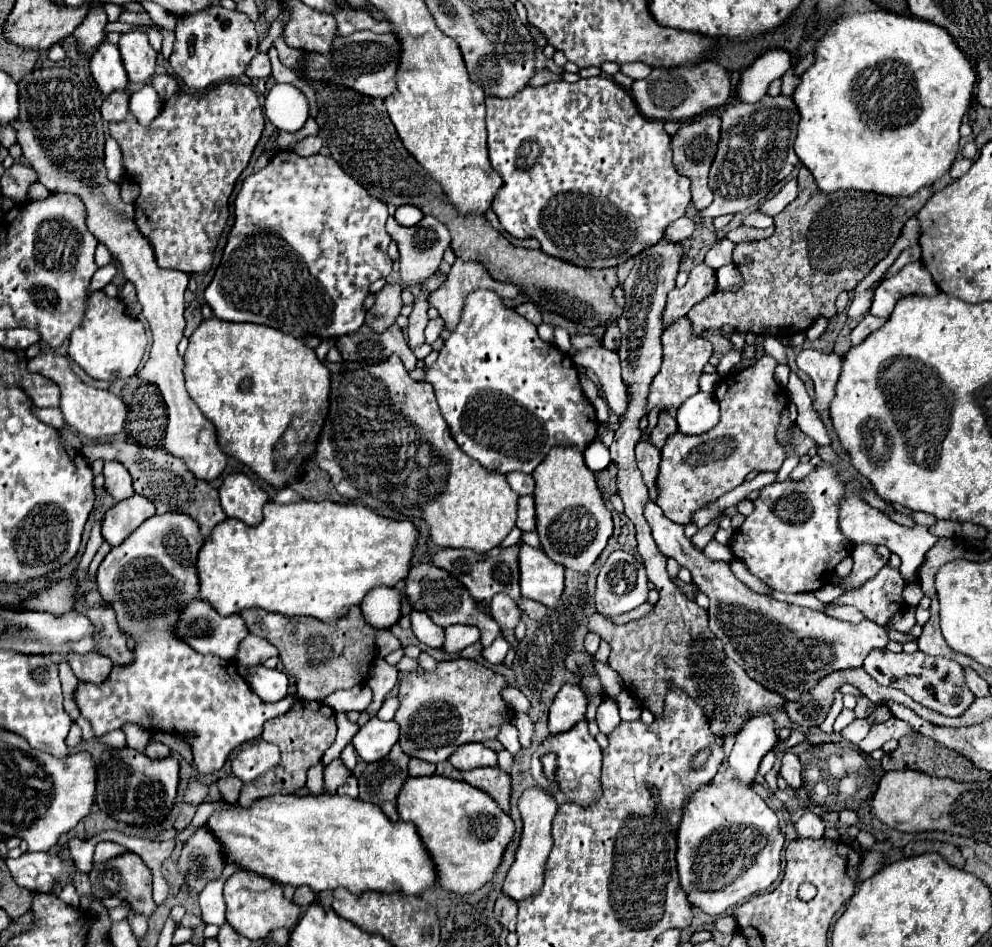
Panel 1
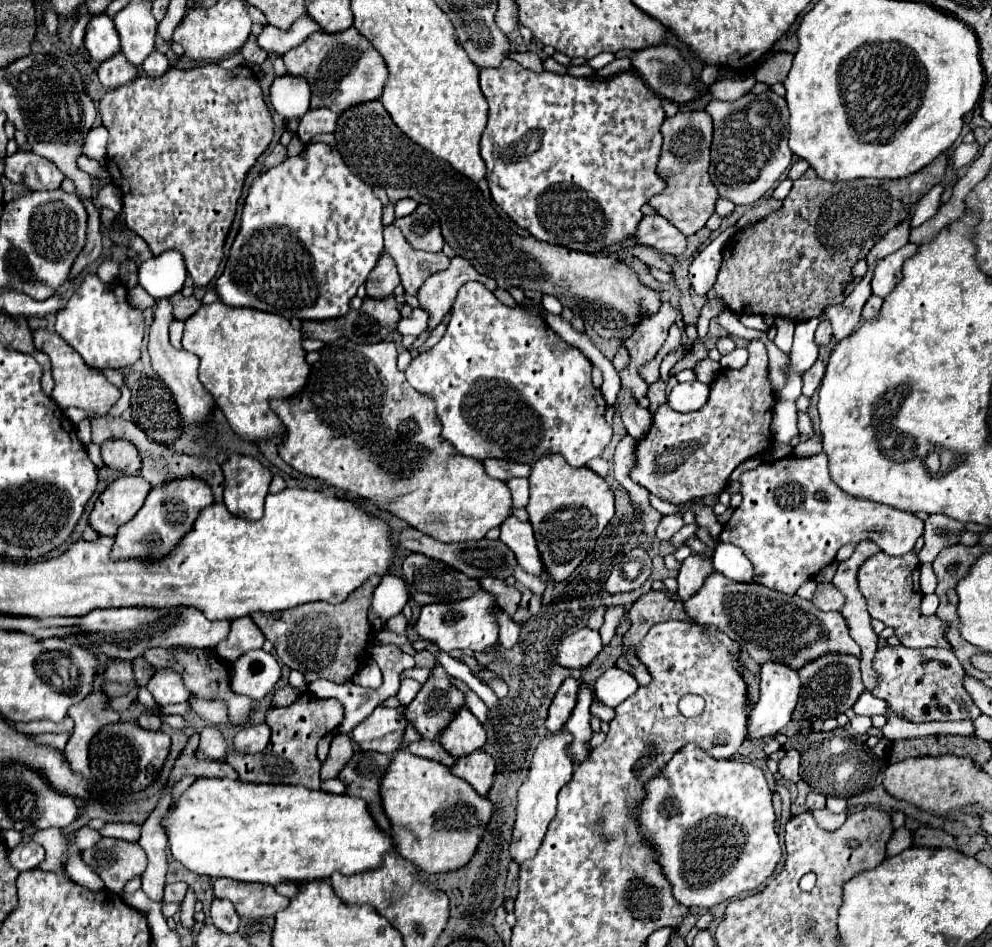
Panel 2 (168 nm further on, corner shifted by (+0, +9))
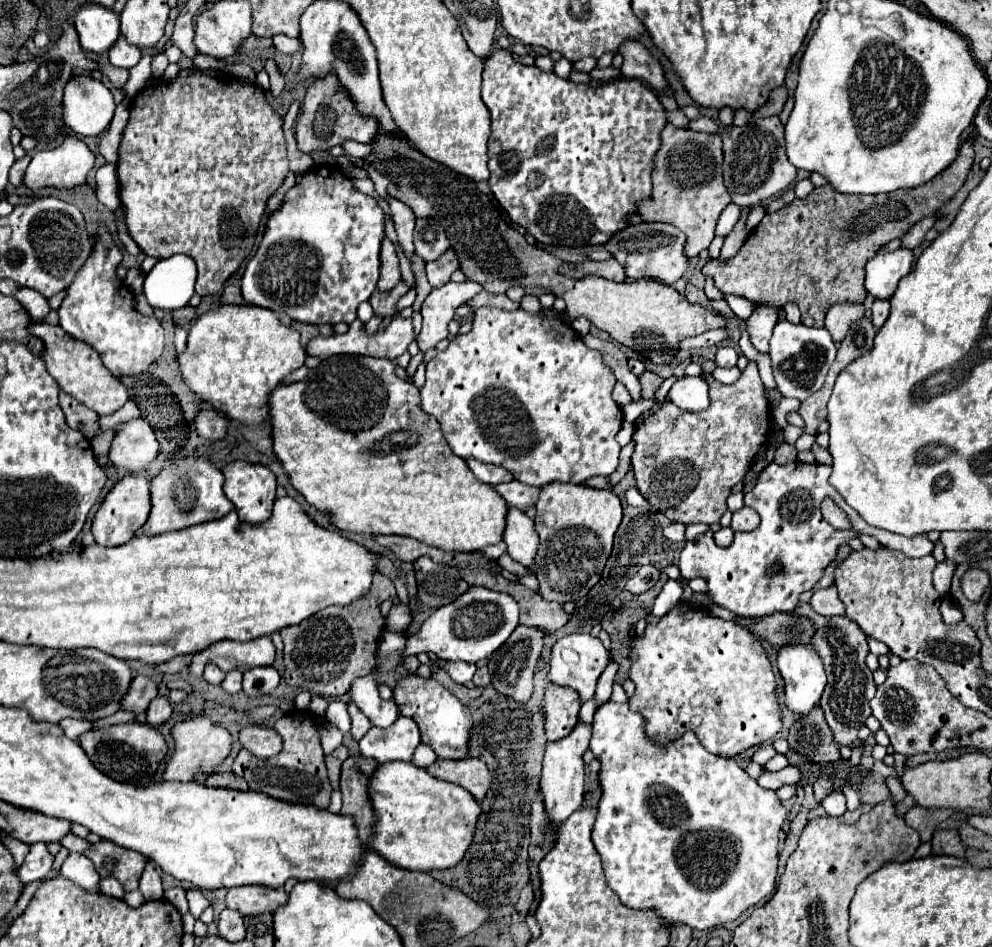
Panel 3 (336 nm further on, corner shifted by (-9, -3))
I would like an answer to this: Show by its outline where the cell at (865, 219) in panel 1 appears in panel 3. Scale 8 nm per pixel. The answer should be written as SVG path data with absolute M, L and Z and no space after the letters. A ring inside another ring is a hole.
M966 140L956 162L918 188L874 196L840 194L830 184L814 188L804 200L794 200L790 206L764 216L734 258L728 262L710 260L702 272L704 276L714 276L716 288L722 294L742 296L754 306L766 304L782 310L788 302L796 302L802 312L802 324L822 328L830 306L838 302L864 302L866 260L882 244L904 236L924 216L936 214L962 188L972 162L972 140Z

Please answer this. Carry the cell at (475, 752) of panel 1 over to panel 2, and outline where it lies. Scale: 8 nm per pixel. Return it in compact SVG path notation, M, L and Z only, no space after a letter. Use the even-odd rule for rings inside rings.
M461 706L459 712L453 716L449 726L439 734L437 742L453 756L461 758L475 750L481 750L485 744L485 730L479 720Z

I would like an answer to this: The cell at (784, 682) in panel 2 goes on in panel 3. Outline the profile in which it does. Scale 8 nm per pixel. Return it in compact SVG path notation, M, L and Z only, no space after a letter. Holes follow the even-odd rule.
M794 644L778 652L776 662L784 680L784 704L794 714L810 712L826 686L826 674L814 648Z

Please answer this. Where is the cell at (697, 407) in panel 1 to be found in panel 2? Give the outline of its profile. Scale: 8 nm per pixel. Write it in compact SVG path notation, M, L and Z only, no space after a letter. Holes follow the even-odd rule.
M683 382L675 384L667 396L667 402L677 412L695 412L699 410L709 396L709 390L701 382Z

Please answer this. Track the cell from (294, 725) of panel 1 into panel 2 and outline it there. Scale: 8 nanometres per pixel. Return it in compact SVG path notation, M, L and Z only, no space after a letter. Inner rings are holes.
M305 692L287 708L269 708L267 726L271 728L271 742L263 752L239 754L231 750L225 760L239 772L243 782L267 782L267 784L301 784L317 790L321 762L317 758L317 742L333 732L343 722L343 706L335 698L321 700L311 692Z

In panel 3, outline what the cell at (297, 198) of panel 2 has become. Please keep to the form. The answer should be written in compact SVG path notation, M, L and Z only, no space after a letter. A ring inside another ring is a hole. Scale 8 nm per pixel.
M318 168L304 172L302 178L284 194L280 210L272 212L256 254L246 264L240 280L242 298L252 306L284 312L290 320L306 324L354 322L356 308L376 290L380 272L380 246L384 240L384 212L376 198L354 190L352 180L342 170Z

